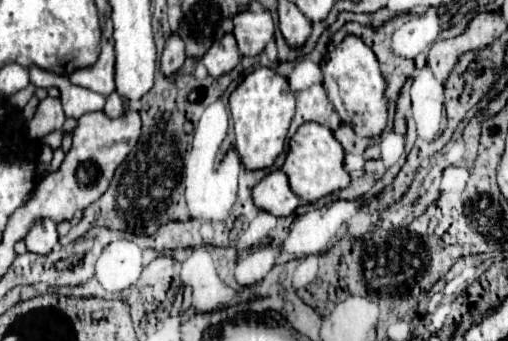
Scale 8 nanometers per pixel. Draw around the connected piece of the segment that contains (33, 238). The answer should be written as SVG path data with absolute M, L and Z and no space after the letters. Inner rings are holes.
M49 219L35 225L31 229L31 233L25 237L27 249L31 253L37 253L37 255L49 255L57 243L59 243L57 225L53 221L49 221Z

